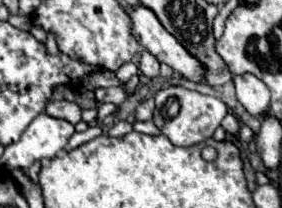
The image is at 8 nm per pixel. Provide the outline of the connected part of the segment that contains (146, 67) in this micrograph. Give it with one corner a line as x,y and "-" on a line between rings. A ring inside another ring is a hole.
143,51
143,53
141,53
139,69
141,69
141,73
143,73
145,77
153,79
153,77
157,77
157,75
159,75
159,61
157,61
155,57
151,57
151,53

